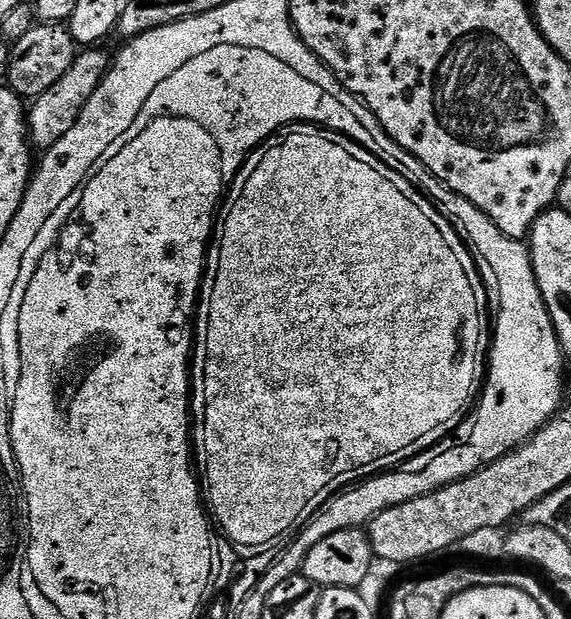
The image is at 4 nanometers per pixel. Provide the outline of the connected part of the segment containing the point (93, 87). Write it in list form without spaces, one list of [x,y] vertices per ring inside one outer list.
[[[103,47],[84,48],[76,52],[75,61],[69,67],[69,71],[65,71],[65,75],[61,75],[61,79],[57,79],[57,83],[53,83],[49,91],[45,91],[40,97],[30,102],[29,141],[36,150],[46,151],[53,148],[63,138],[65,131],[69,131],[69,127],[77,123],[80,111],[93,95],[93,91],[97,91],[108,68],[109,53],[107,57]]]

